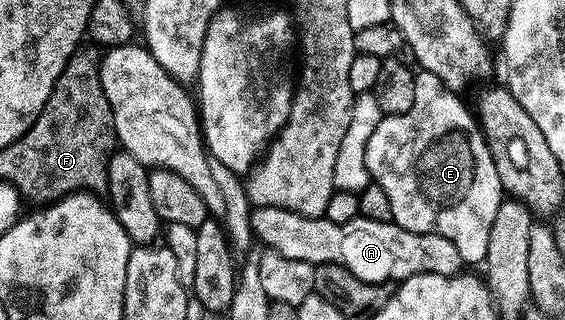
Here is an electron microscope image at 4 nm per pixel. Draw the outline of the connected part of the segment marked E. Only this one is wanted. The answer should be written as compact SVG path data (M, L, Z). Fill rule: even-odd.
M426 70L415 73L415 104L411 104L411 108L407 108L407 112L402 114L387 114L382 117L379 128L375 128L375 132L371 132L371 140L367 140L365 159L370 179L377 182L379 188L383 188L383 192L387 192L387 201L391 204L391 216L394 224L405 228L407 232L437 233L439 236L446 237L455 244L459 250L459 256L462 257L465 264L471 264L471 262L481 264L484 263L487 256L487 240L491 236L491 224L495 221L495 212L499 212L499 204L503 201L503 191L499 172L495 172L495 160L491 156L489 145L485 143L485 136L481 132L474 111L470 107L469 110L465 107L465 102L461 97L462 95L458 91L451 90L447 84L443 84L443 80L439 80L439 76Z

